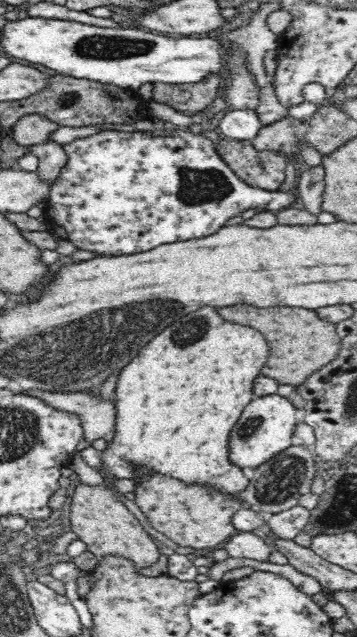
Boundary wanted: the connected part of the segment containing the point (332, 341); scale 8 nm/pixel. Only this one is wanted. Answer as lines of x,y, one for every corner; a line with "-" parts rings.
245,304
217,308
215,310
225,322
249,326
265,338
269,355
261,366
260,374
274,378
278,384
292,384
298,387
311,373
337,357
341,343
335,332
335,325
319,320
315,312
305,308
251,308

